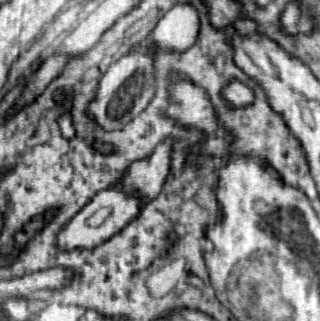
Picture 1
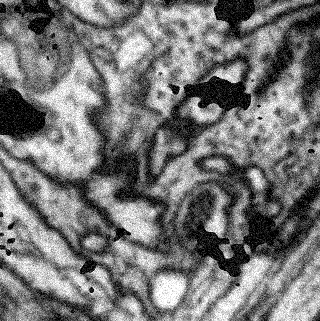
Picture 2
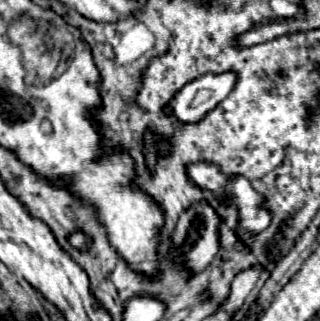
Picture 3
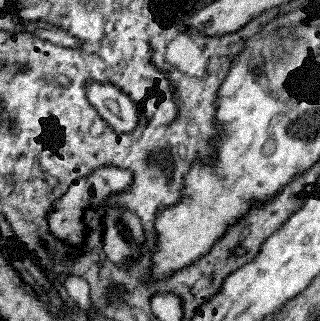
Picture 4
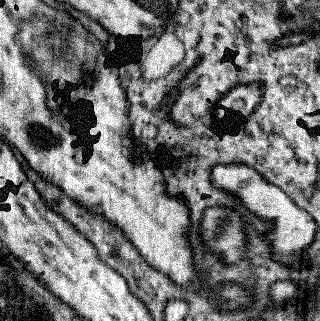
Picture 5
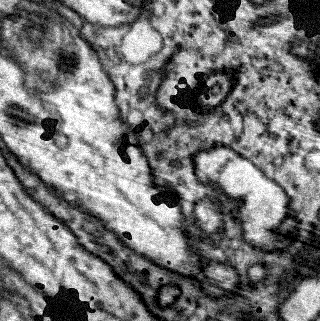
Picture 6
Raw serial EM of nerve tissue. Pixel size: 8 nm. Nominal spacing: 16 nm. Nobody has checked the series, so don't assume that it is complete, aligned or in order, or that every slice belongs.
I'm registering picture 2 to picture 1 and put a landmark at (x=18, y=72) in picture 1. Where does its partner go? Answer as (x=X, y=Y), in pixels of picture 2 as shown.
(x=317, y=225)

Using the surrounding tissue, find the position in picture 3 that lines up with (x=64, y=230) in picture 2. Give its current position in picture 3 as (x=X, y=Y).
(x=48, y=223)

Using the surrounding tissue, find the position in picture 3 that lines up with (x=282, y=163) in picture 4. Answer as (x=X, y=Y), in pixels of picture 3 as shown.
(x=31, y=144)

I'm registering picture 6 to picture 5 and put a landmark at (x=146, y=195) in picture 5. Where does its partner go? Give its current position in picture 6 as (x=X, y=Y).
(x=129, y=184)

